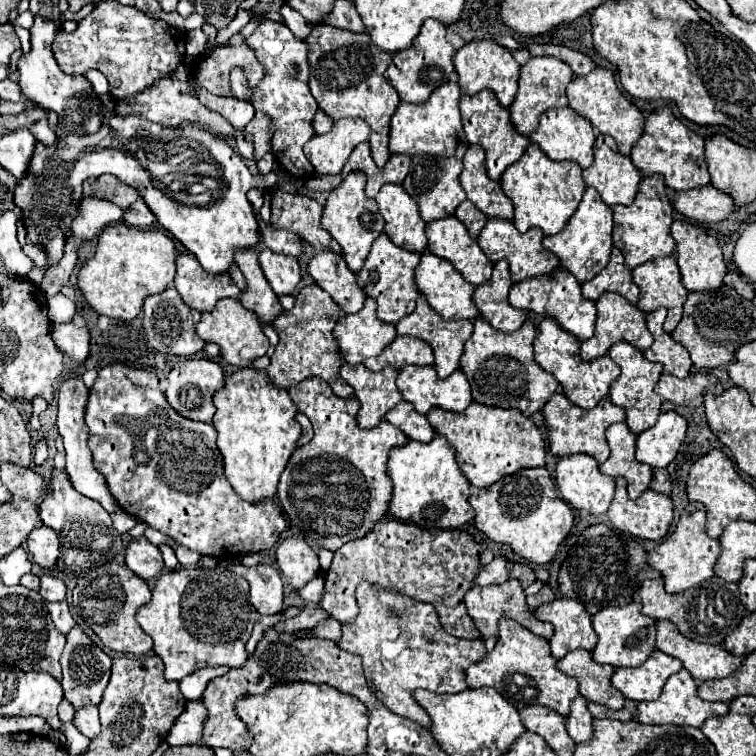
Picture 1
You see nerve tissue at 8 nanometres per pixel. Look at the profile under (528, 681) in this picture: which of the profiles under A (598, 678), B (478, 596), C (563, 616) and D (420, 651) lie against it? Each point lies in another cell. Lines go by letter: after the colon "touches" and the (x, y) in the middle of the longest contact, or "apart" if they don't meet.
A: touches (569, 676)
B: touches (522, 625)
C: touches (550, 652)
D: touches (468, 666)

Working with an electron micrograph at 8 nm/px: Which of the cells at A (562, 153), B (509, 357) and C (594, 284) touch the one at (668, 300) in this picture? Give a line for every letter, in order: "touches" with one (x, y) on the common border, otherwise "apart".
A: apart
B: apart
C: touches (636, 285)

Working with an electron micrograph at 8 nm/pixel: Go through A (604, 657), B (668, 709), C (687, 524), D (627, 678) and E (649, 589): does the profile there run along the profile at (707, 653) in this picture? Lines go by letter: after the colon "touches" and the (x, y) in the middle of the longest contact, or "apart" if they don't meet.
A: touches (656, 634)
B: touches (690, 674)
C: apart
D: touches (671, 655)
E: touches (685, 635)

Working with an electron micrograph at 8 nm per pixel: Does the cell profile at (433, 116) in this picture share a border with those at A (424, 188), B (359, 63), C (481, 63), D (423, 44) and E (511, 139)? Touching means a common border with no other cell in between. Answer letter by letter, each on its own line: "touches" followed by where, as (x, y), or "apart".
A: touches (436, 156)
B: touches (389, 128)
C: touches (459, 86)
D: touches (430, 94)
E: touches (461, 121)

